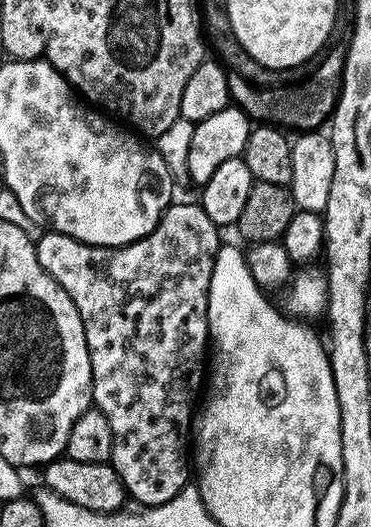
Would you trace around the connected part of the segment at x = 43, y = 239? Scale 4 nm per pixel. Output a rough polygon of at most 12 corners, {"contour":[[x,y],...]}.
{"contour":[[219,227],[42,233],[83,320],[92,405],[142,507],[191,478]]}

